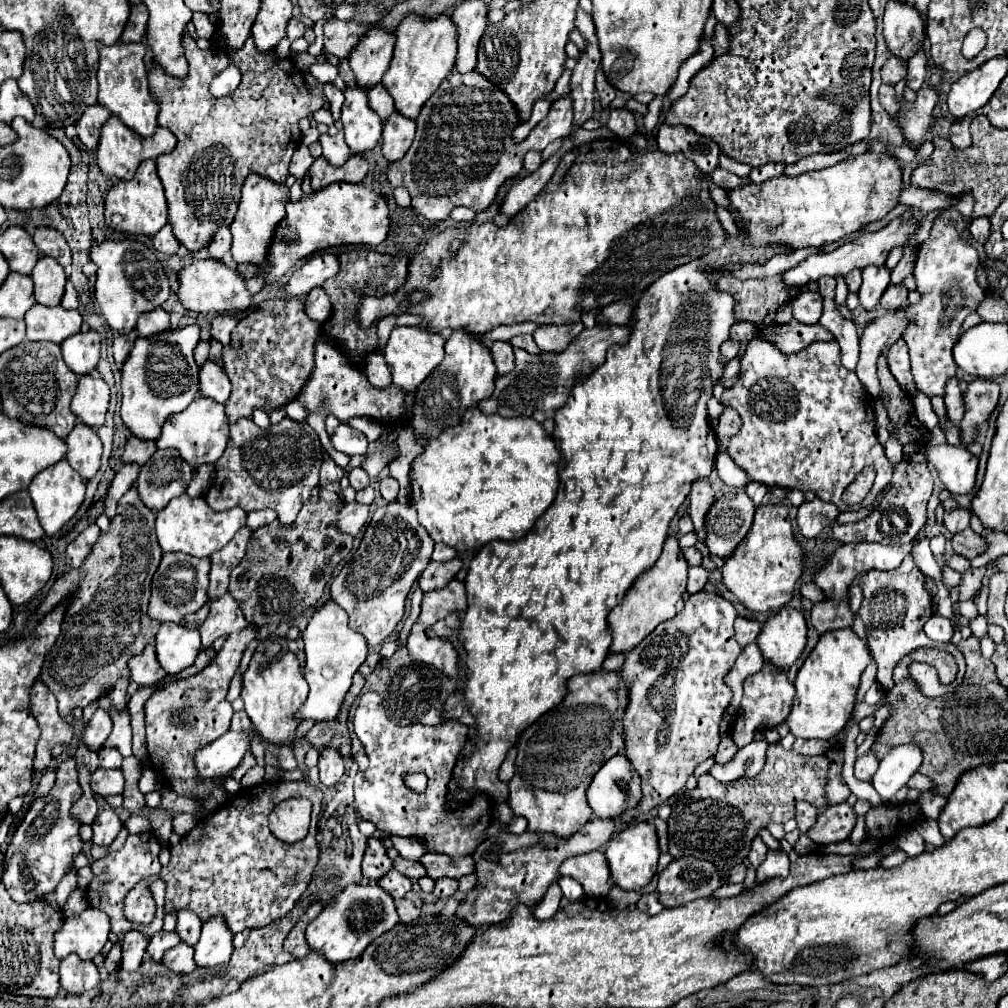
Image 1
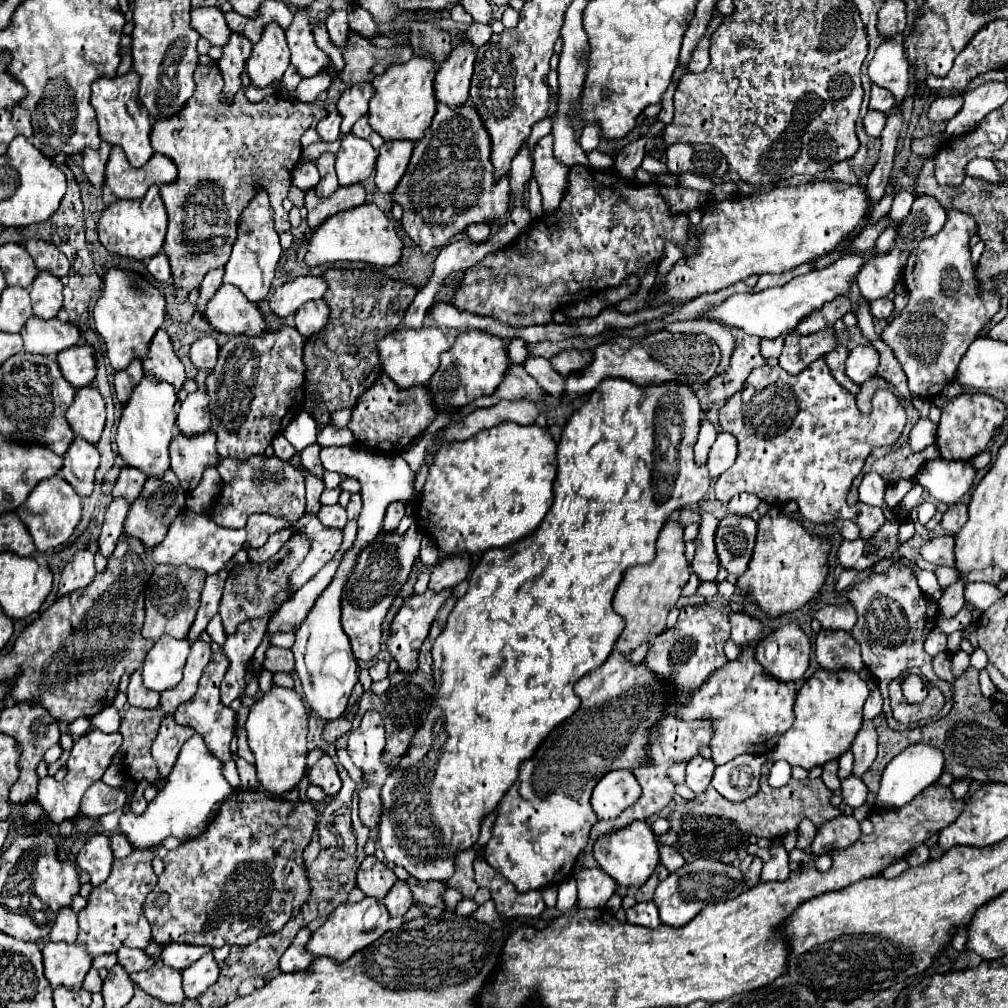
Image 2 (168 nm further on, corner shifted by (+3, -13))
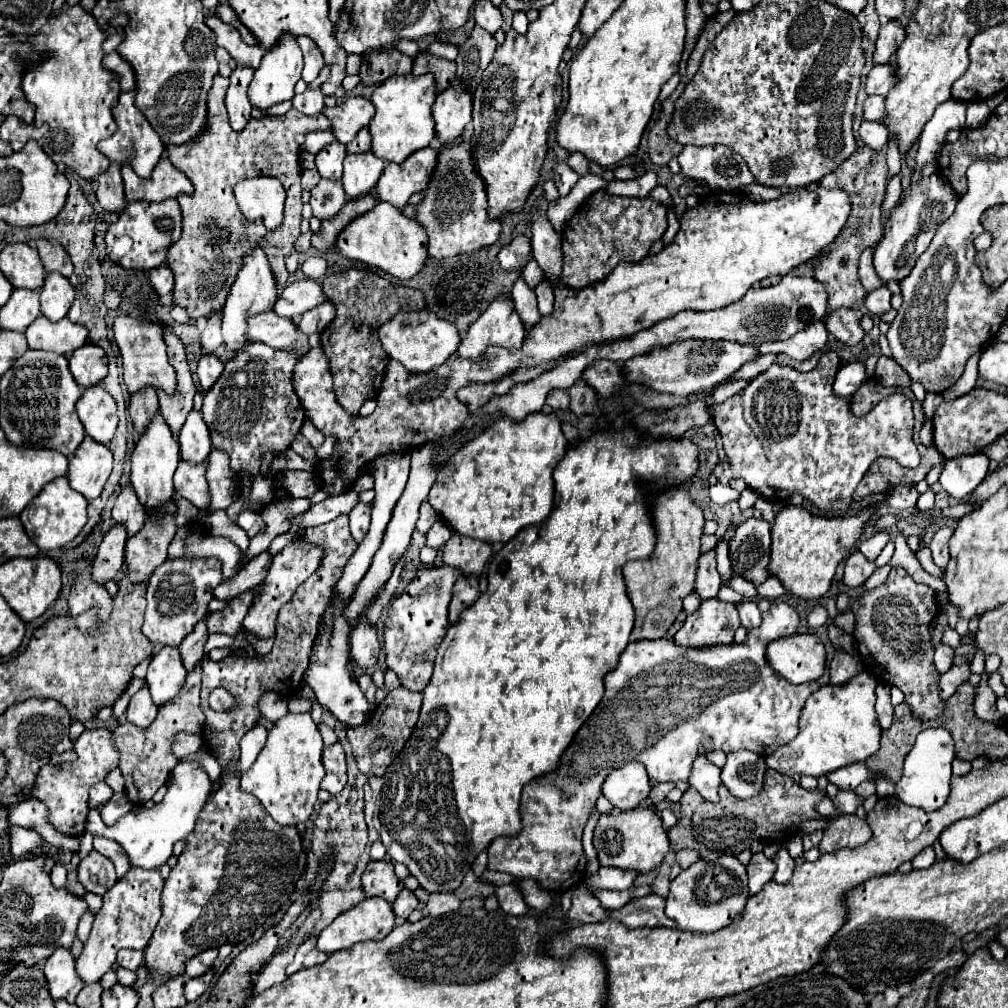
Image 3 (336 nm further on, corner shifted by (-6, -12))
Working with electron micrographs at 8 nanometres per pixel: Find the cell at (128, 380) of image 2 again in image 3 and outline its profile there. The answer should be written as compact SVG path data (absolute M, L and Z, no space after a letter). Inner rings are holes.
M153 386L141 388L131 396L129 416L131 416L131 422L137 430L137 434L141 434L147 428L147 420L151 420L151 414L157 410L159 410L159 402L157 402L157 394L155 394Z

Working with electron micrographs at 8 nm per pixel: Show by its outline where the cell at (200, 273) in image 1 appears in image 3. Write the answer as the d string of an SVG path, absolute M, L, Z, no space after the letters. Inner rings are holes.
M261 312L247 318L247 340L287 350L295 344L295 324L291 318L281 318L275 312Z

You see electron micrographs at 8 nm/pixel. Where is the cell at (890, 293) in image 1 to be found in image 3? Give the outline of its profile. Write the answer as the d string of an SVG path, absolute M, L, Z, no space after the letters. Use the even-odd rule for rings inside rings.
M881 286L865 296L865 306L873 316L883 316L891 310L891 292L887 286Z

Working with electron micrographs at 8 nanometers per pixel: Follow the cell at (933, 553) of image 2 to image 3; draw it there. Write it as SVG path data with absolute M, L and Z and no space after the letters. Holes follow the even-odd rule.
M941 528L939 532L935 532L935 536L929 542L929 548L933 552L933 560L941 568L945 568L949 562L949 546L947 546L949 538L951 538L951 528Z

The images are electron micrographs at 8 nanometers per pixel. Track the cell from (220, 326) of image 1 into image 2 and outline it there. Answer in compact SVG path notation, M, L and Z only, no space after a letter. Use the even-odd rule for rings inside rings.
M202 337L190 347L190 359L196 369L212 371L218 359L218 343L214 337Z

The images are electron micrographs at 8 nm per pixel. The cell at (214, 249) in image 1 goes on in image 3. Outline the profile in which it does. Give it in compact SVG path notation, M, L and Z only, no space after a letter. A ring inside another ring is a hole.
M215 310L211 314L211 318L207 318L207 326L201 334L201 346L203 346L203 354L211 354L215 352L221 344L223 344L223 336L221 336L221 310Z

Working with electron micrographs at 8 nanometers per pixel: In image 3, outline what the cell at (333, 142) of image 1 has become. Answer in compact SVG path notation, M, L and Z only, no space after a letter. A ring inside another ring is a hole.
M321 180L313 190L311 190L311 200L309 200L313 214L317 218L331 218L339 212L339 208L345 204L345 190L341 180Z

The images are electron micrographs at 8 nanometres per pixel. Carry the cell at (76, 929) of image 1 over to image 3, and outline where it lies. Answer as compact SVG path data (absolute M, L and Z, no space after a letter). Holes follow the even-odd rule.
M55 948L55 952L45 960L43 972L47 976L53 1000L67 998L67 1002L75 1002L77 994L85 986L85 982L79 978L75 970L75 958L69 948Z

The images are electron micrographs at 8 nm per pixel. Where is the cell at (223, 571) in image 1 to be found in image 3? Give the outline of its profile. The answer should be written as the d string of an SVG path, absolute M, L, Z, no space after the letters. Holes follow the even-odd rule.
M207 612L205 618L195 626L195 630L179 644L181 658L183 658L183 666L187 668L187 672L203 658L203 648L205 648L207 636L209 636L209 630L207 630L209 614L211 614L211 612Z

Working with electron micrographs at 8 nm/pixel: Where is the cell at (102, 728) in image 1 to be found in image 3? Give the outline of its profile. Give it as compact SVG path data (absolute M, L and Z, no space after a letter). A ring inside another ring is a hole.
M95 728L95 730L85 730L75 742L73 748L77 752L77 760L69 766L63 766L61 772L53 774L53 766L47 764L39 772L39 778L35 782L35 798L43 800L49 808L49 820L51 824L69 836L81 836L85 832L85 820L87 820L87 800L89 800L89 790L93 784L101 782L107 778L107 774L119 766L119 750L113 742L113 734L105 728Z

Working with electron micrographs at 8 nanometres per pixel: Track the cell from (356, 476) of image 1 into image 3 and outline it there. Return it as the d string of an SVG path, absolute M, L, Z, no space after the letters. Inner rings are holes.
M359 502L351 512L349 512L349 520L351 520L351 536L355 538L355 542L359 542L365 534L367 534L367 530L369 530L369 512L371 512L371 508L369 508L369 504L363 504L363 502Z

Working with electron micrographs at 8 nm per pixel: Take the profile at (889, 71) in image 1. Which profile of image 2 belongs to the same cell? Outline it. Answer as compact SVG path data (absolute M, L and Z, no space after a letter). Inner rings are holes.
M874 85L872 91L870 91L870 103L868 103L868 109L874 109L874 111L890 111L890 107L894 105L894 97L890 95L890 91Z

